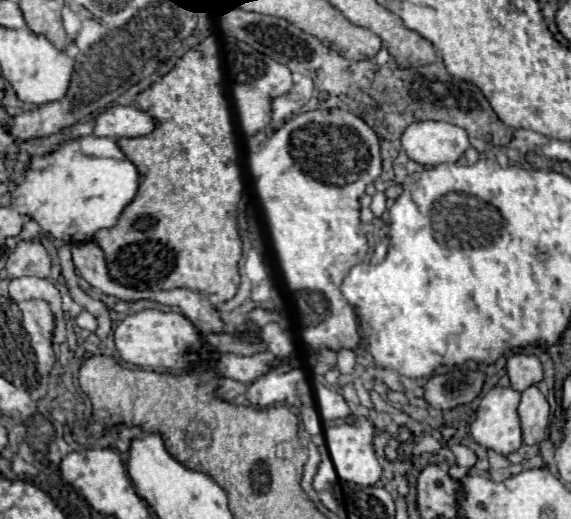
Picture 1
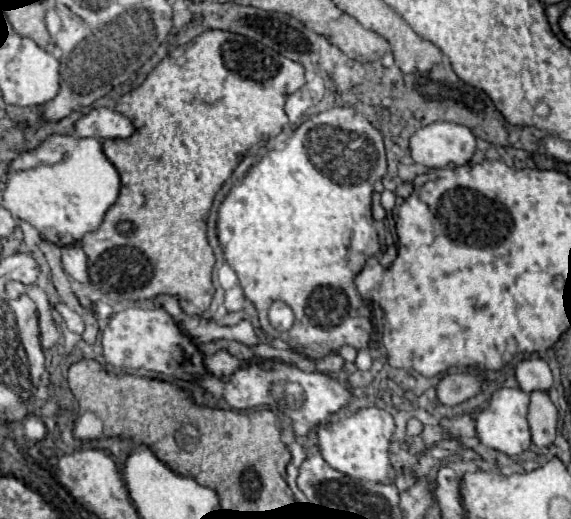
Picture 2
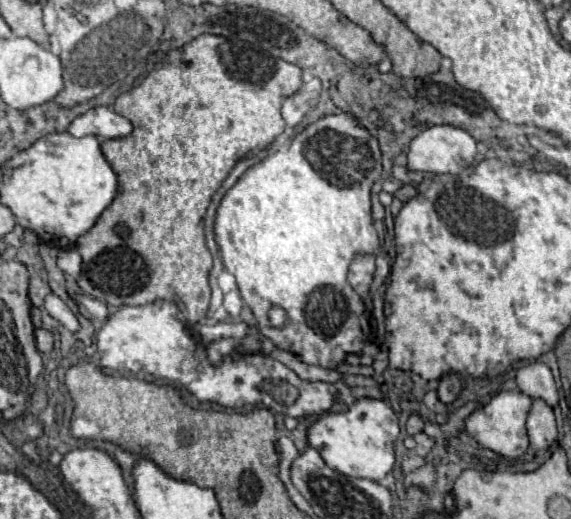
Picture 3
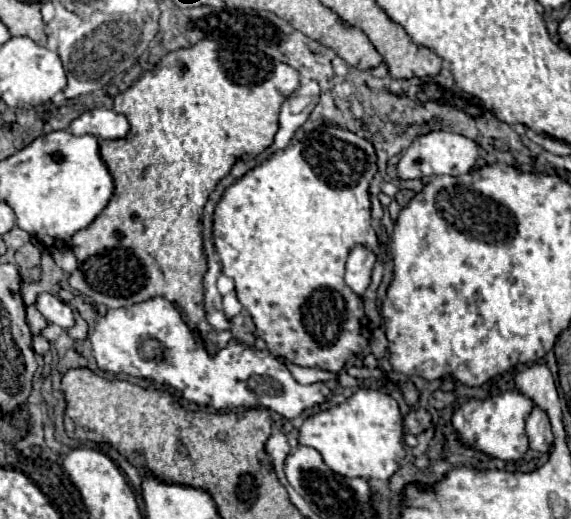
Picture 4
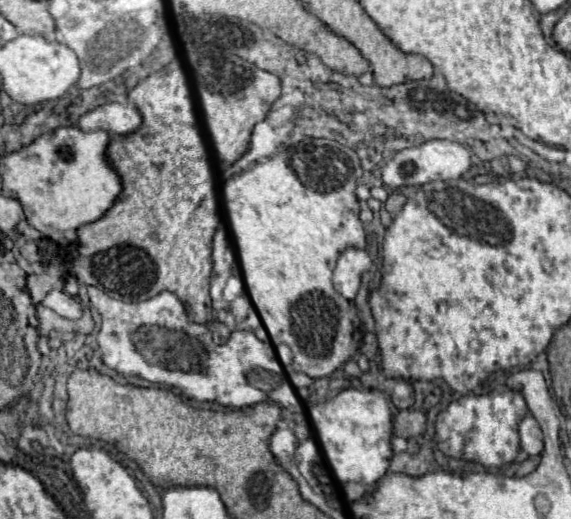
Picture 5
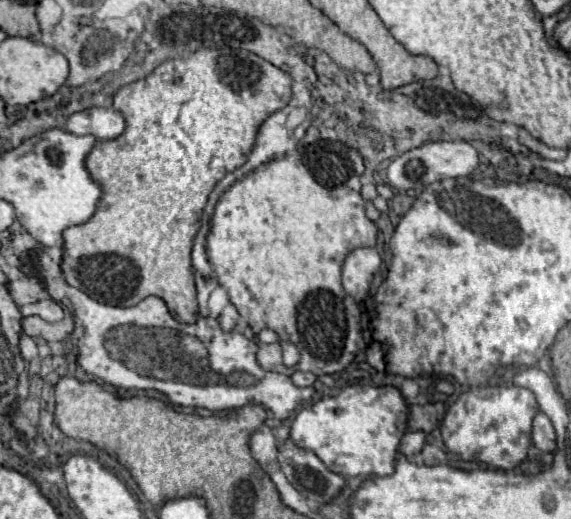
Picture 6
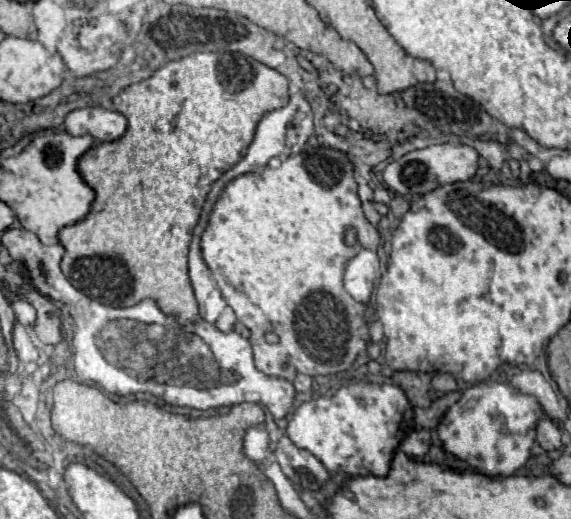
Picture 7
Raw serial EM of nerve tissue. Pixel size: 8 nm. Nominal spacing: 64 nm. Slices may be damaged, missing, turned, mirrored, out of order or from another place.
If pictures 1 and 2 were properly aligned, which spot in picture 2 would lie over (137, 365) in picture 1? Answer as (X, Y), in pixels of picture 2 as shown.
(126, 367)

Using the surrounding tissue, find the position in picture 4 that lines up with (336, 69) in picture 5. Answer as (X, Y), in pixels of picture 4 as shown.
(348, 65)

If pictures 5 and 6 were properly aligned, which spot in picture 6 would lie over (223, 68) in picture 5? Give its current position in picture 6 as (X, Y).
(241, 61)

